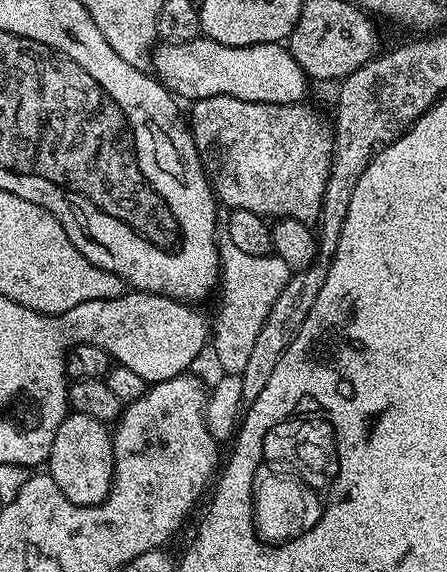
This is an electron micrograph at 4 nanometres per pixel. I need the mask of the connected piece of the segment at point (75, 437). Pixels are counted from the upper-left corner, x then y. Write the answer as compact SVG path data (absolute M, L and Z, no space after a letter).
M67 413L66 419L56 427L56 440L52 440L48 459L48 473L56 488L60 488L60 492L64 492L72 504L101 504L114 483L114 440L107 423L88 414Z

